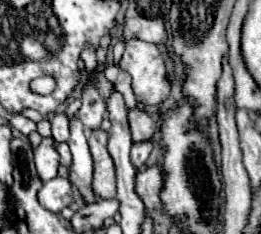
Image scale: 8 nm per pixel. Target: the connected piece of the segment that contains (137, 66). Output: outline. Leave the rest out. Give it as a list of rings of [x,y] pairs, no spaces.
[[[130,40],[126,42],[120,68],[132,76],[132,92],[138,102],[146,106],[160,106],[170,94],[166,80],[166,64],[158,46]]]

